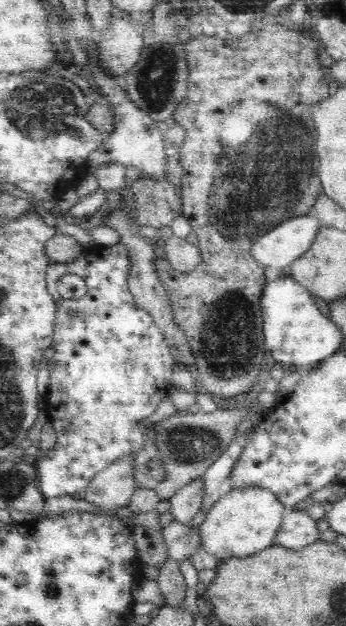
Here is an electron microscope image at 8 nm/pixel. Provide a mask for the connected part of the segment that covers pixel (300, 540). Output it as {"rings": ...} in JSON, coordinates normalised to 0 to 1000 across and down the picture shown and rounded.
{"rings":[[[829,813],[792,864],[850,879],[913,866],[925,853],[916,831],[905,831],[884,815]]]}

